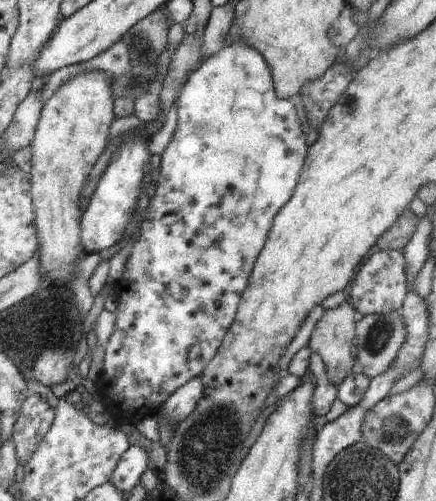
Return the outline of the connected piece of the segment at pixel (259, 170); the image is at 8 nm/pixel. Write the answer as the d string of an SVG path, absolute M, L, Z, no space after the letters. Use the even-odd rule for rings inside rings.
M236 38L235 41L225 39L223 49L217 55L204 60L199 69L189 75L178 98L177 115L179 120L169 145L161 154L161 169L159 169L161 175L157 177L155 197L149 203L145 219L139 224L141 235L135 241L131 254L127 255L123 276L115 284L118 296L118 305L115 311L117 321L115 321L115 327L107 345L104 346L105 366L102 375L98 377L97 383L94 385L102 398L102 403L110 411L111 418L116 420L119 425L132 426L146 415L151 415L151 413L155 415L165 404L165 401L179 390L179 387L189 383L193 377L203 374L209 361L217 353L227 329L235 320L243 291L247 288L255 261L265 246L273 219L279 209L282 209L293 196L308 151L306 134L303 133L294 103L290 99L282 99L277 95L269 63L257 49L243 43L242 38Z

